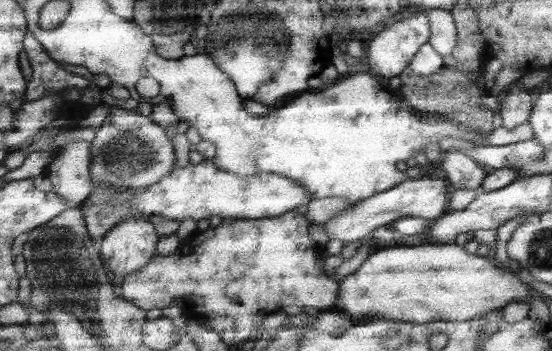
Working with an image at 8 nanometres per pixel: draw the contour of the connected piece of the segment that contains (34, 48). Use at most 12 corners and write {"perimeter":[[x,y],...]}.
{"perimeter":[[32,33],[24,39],[32,65],[26,101],[62,89],[88,89],[88,79],[54,61]]}

